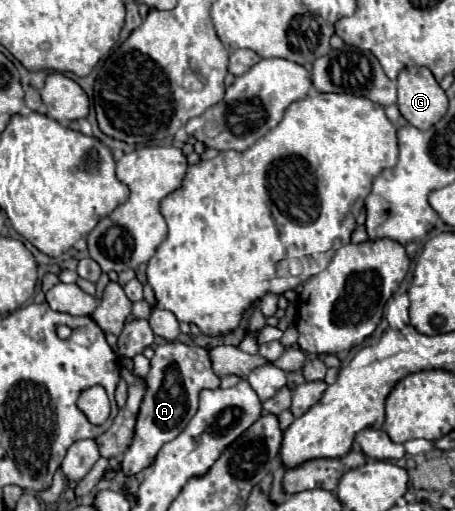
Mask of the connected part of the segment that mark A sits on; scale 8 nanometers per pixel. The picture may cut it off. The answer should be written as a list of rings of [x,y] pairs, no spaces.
[[[166,342],[156,346],[154,358],[150,360],[150,372],[146,376],[146,394],[136,418],[134,438],[122,456],[122,472],[134,476],[148,468],[158,450],[174,440],[190,422],[198,410],[198,394],[204,388],[220,388],[220,378],[212,370],[210,354],[206,348],[186,346],[182,342]]]

